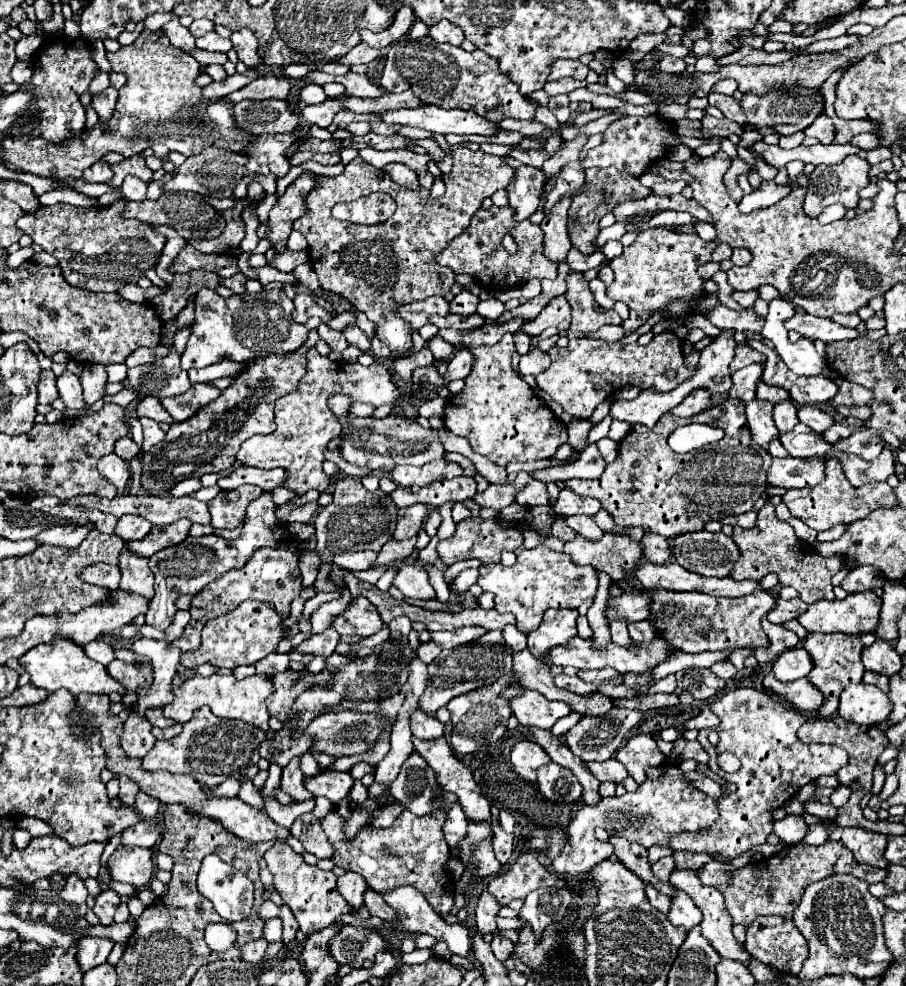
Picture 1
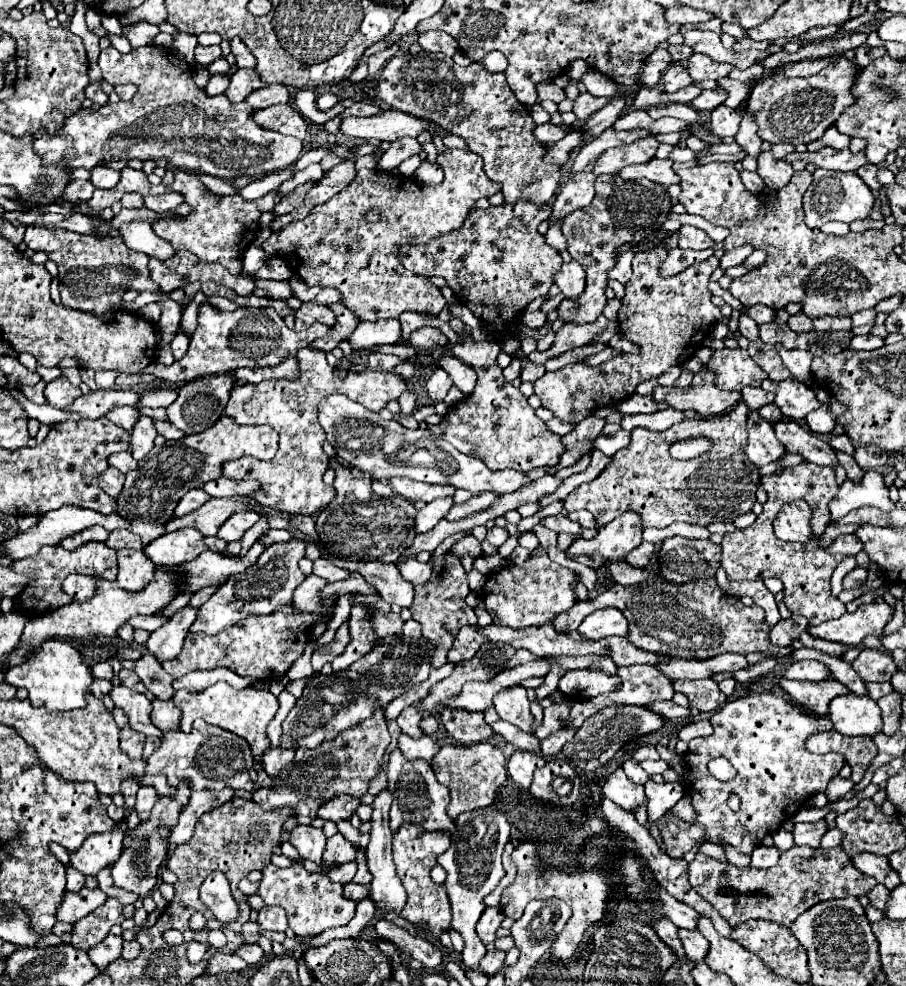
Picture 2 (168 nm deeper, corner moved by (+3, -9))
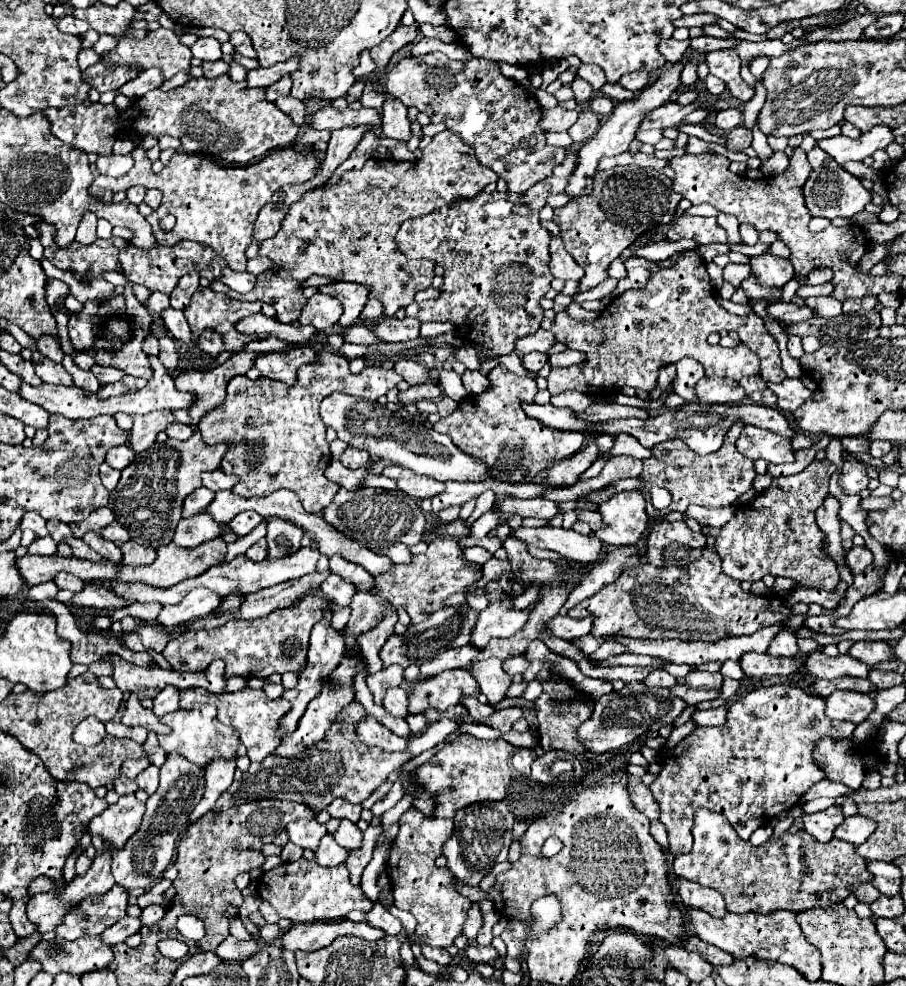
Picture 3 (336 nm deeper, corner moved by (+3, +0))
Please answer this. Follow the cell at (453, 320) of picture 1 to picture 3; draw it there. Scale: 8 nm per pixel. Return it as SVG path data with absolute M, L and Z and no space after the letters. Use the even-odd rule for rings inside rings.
M383 317L377 323L373 323L371 331L375 333L375 337L379 341L385 341L385 343L409 341L409 339L419 337L419 321L411 319L411 317L405 317L405 319Z

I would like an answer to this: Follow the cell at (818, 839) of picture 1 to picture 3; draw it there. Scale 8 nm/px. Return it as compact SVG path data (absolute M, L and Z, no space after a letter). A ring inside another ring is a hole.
M855 815L855 817L849 817L841 823L839 831L835 831L835 837L843 839L847 843L853 843L853 845L861 845L867 841L871 831L875 831L875 829L877 829L877 823L873 819L867 819L863 815Z

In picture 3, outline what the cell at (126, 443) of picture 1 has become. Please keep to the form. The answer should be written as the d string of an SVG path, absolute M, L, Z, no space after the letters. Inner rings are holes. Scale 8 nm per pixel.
M127 445L113 447L111 451L107 451L107 463L119 471L125 469L133 459L135 459L135 451L131 451L131 447L127 447Z

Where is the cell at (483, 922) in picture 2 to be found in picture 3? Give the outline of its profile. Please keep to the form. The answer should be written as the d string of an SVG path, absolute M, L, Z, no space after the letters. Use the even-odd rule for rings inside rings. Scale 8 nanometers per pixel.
M473 903L473 905L469 907L469 911L467 911L467 919L465 919L465 923L463 923L463 931L461 931L461 933L463 933L467 939L475 939L477 933L479 933L479 929L481 929L481 923L483 923L483 915L481 915L481 911L479 911L479 905Z

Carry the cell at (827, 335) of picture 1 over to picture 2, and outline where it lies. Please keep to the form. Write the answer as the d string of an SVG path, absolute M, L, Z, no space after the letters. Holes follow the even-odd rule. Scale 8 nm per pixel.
M853 336L849 340L849 350L875 350L875 348L881 348L883 346L883 340L877 338L877 336Z

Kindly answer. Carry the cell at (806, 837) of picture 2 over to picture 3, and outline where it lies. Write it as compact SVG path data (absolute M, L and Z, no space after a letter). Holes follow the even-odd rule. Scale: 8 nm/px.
M833 805L825 811L813 813L813 815L803 815L803 829L813 835L817 841L827 843L829 839L833 839L833 831L843 823L845 815L841 811L841 807Z

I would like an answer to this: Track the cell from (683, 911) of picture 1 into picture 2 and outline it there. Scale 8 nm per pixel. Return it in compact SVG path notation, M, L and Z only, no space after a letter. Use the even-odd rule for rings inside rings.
M679 928L679 940L689 960L703 960L703 956L707 954L707 940L697 930Z

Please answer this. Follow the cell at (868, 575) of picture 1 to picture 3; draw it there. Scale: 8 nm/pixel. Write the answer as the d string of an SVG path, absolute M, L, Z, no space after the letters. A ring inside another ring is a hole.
M851 547L847 551L847 565L851 567L853 575L861 573L871 563L873 563L873 553L867 547Z

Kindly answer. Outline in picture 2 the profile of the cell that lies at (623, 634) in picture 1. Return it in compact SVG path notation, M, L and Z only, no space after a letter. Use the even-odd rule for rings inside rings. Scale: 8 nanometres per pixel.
M619 666L617 676L623 680L623 688L617 692L605 694L605 707L609 704L637 704L645 706L657 700L671 700L673 688L671 680L657 672L653 666Z

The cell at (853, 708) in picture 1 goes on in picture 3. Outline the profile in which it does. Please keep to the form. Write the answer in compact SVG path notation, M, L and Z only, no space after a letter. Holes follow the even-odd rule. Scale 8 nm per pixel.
M835 691L827 699L825 715L829 719L839 721L851 721L851 723L863 723L869 713L875 709L875 701L869 695L863 693L851 693L851 691Z

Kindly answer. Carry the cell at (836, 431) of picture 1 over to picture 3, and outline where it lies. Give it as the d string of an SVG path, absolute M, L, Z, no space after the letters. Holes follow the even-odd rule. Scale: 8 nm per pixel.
M845 461L839 477L839 487L843 489L845 495L857 495L863 489L867 489L869 477L867 477L867 467L861 461Z

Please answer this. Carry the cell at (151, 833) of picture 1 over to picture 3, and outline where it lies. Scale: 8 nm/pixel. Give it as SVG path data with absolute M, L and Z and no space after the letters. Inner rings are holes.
M215 757L207 767L205 767L205 793L201 803L193 809L191 813L191 821L203 817L207 811L211 811L211 807L215 805L215 801L221 797L223 791L227 791L227 787L233 783L233 773L235 773L235 759L223 759L223 757Z

